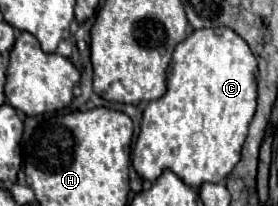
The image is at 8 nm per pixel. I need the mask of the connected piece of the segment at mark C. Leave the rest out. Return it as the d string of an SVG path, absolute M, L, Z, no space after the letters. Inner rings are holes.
M230 28L194 30L180 42L168 66L168 90L162 98L152 100L144 108L140 136L132 150L132 166L142 180L156 182L164 170L172 170L184 184L198 190L206 182L222 182L240 160L240 150L248 134L248 126L256 112L256 58L248 44Z

